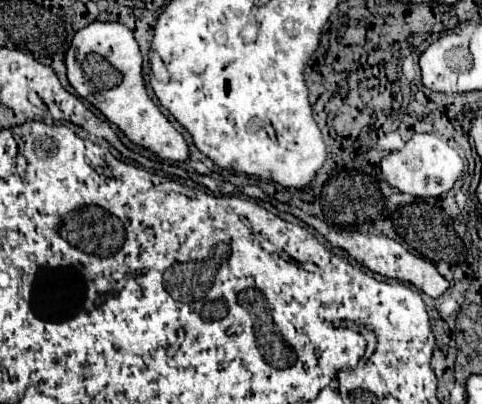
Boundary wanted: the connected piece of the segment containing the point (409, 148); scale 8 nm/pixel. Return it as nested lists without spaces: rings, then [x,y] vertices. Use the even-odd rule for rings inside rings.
[[[415,133],[403,149],[393,151],[381,159],[381,173],[385,181],[407,195],[413,197],[439,197],[453,187],[453,183],[463,173],[463,161],[453,147],[431,133]]]

